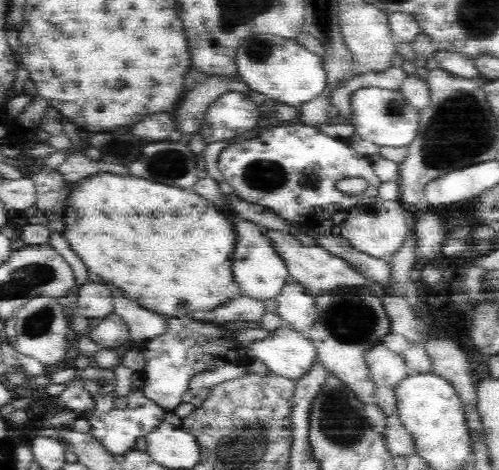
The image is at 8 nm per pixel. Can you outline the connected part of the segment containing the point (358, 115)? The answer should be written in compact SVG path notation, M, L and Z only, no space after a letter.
M370 86L360 88L350 96L352 108L352 124L354 132L362 140L367 140L379 146L407 146L419 134L420 111L407 103L400 89L389 90Z

